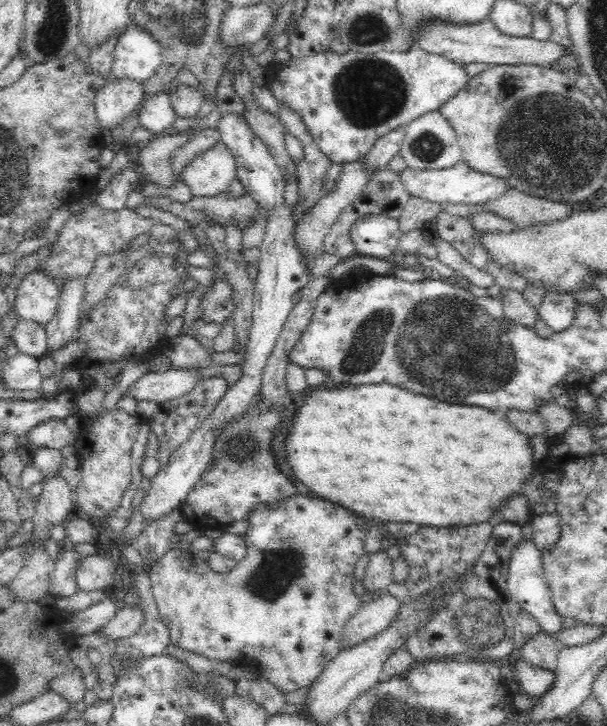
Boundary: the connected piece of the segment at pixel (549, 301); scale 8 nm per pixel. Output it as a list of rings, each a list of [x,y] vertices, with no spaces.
[[[545,292],[544,300],[537,308],[539,317],[554,333],[567,328],[574,319],[575,311],[581,306],[567,293]]]

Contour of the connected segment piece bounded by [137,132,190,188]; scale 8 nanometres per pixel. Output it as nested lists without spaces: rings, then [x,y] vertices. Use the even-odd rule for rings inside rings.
[[[179,132],[174,135],[155,135],[146,144],[140,147],[137,154],[139,164],[143,167],[143,173],[162,188],[168,188],[176,183],[176,177],[170,169],[170,154],[190,140],[187,132]]]

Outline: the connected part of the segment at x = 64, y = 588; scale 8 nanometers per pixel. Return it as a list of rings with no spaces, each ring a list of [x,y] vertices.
[[[75,549],[64,551],[61,557],[57,558],[54,572],[50,575],[49,592],[54,597],[70,597],[79,589],[76,572],[86,557]]]

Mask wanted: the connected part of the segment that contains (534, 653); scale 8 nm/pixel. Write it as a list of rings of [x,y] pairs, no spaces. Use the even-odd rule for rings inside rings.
[[[540,631],[520,646],[520,656],[532,666],[553,671],[561,647],[551,635]]]

